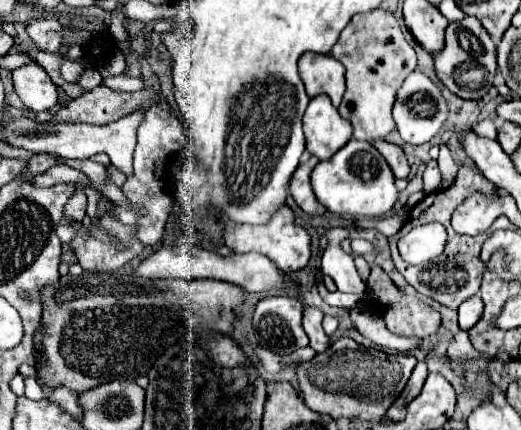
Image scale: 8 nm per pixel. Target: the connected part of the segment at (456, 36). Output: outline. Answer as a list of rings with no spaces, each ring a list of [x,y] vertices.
[[[466,16],[460,22],[452,22],[446,28],[446,46],[434,54],[434,68],[440,82],[464,100],[480,100],[494,86],[494,76],[498,70],[496,64],[496,44],[478,18]]]

